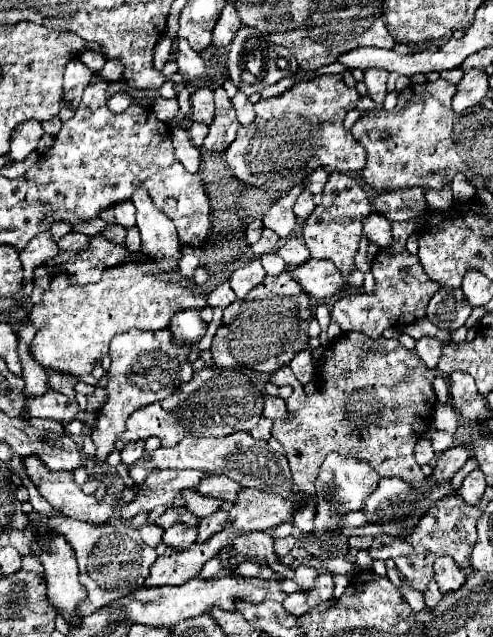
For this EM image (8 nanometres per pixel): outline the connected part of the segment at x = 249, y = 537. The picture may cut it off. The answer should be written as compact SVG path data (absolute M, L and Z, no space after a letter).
M257 531L257 533L247 533L241 537L233 539L233 547L239 555L247 555L247 557L255 557L259 561L265 561L265 565L269 569L275 569L275 573L281 575L281 579L293 579L295 571L287 565L283 565L279 561L279 557L273 551L273 537L265 531Z

